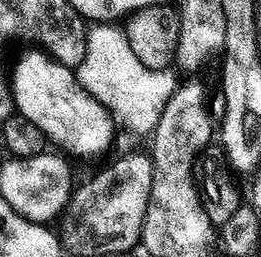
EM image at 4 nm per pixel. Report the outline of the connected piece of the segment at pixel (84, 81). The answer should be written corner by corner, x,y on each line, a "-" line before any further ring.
98,23
89,28
86,38
85,55
98,55
98,63
90,63
83,67
78,64
76,77
83,88
90,95
96,96
109,110
114,110
117,105
120,107
154,107
158,101
154,97
160,97
154,89
158,89
162,83
162,101
164,97
171,97
178,86
177,74
166,75
162,73
160,81
154,73
146,71
138,61
136,61
135,50
132,49
125,32
112,23

